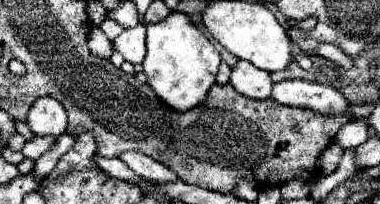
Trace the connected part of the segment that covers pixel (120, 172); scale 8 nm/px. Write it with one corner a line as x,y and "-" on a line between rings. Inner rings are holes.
94,154
94,162
102,168
102,170
108,170
114,178
120,178
120,180
134,180
138,182
140,178
126,168
124,162
120,162
118,158
106,158
106,156
100,156
100,154

